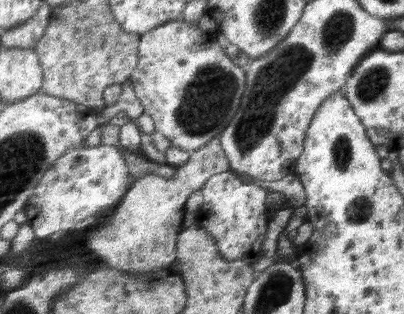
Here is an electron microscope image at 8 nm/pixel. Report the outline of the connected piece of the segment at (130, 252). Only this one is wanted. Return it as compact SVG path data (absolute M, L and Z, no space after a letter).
M219 137L201 149L189 152L181 147L165 151L165 163L175 168L171 178L148 174L139 178L127 196L111 214L111 220L88 235L87 249L101 256L111 267L133 275L169 268L177 260L178 235L185 218L187 198L205 185L211 177L231 170Z

